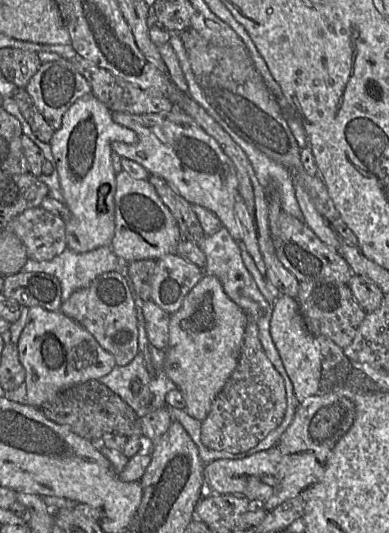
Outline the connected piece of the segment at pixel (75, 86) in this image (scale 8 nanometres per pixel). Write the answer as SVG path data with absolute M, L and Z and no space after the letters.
M62 57L55 61L41 63L25 90L33 99L46 122L55 131L61 127L65 112L78 99L92 93L92 88L86 79L75 69L69 60Z

